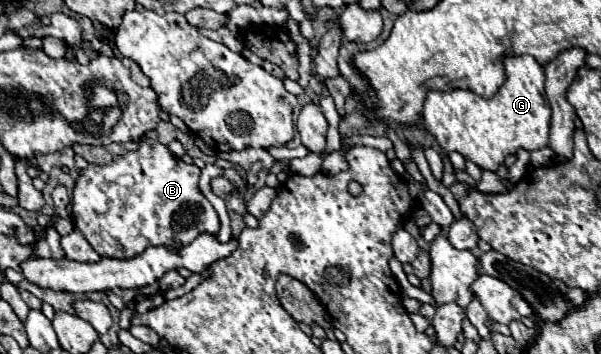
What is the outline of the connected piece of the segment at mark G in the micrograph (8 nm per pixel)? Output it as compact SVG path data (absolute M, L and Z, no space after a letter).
M509 56L505 58L505 70L507 80L493 98L485 100L469 90L431 90L421 116L421 128L433 134L447 154L459 152L481 170L491 172L497 172L505 158L515 154L519 148L531 152L545 148L549 142L551 106L543 90L543 68L533 56Z

